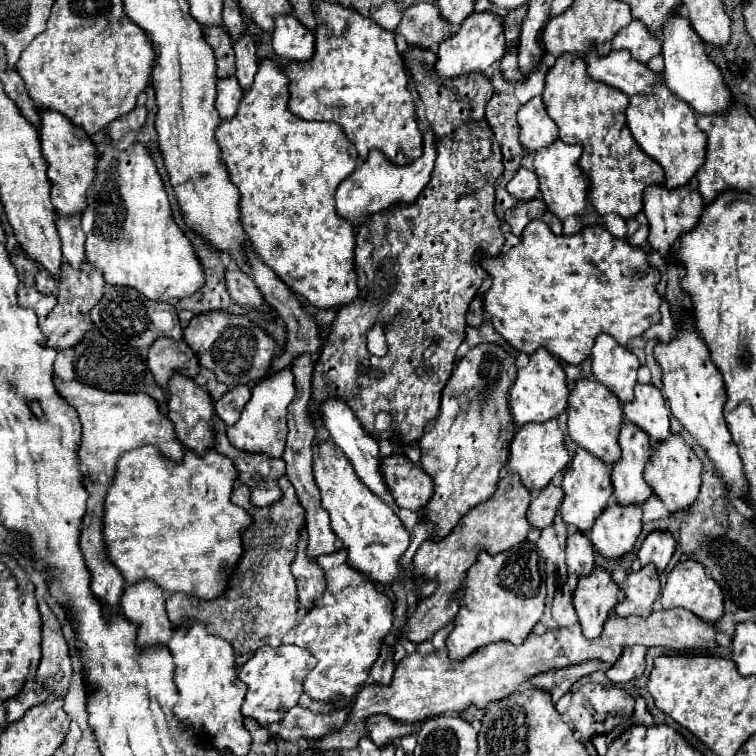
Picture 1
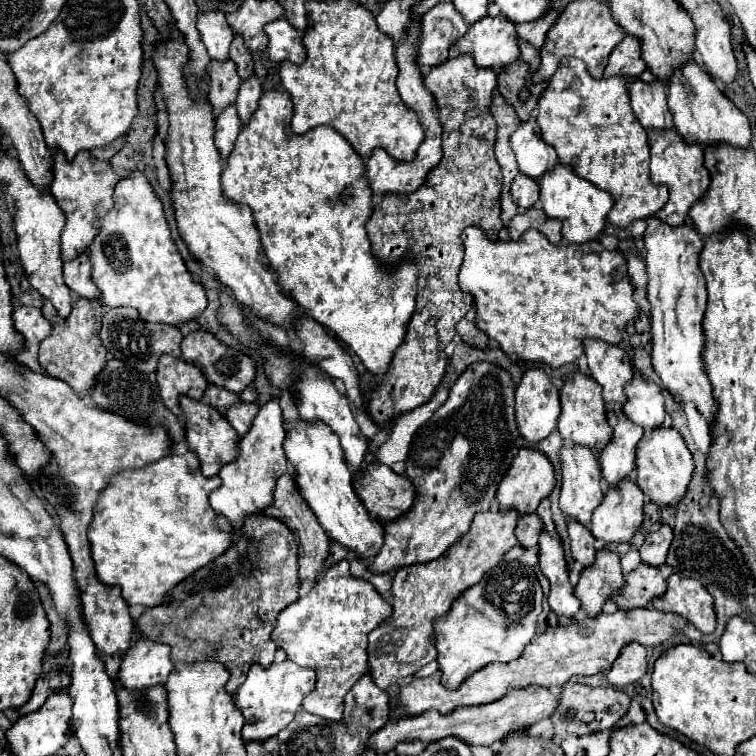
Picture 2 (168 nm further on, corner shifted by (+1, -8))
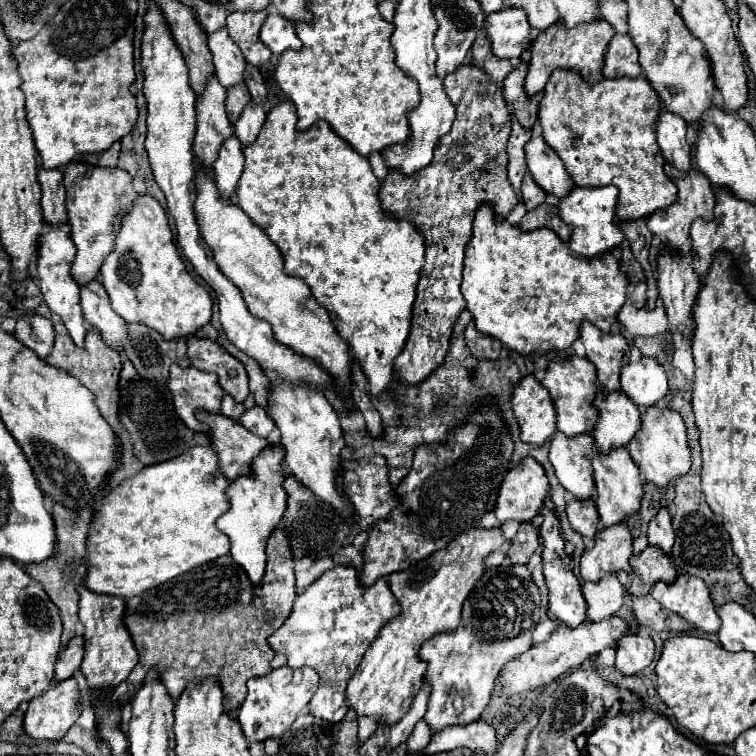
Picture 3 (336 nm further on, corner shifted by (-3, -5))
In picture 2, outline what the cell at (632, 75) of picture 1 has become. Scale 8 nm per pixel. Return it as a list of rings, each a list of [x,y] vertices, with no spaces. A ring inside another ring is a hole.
[[[633,81],[629,85],[629,93],[631,93],[631,107],[645,129],[657,129],[657,131],[675,129],[673,115],[667,107],[667,95],[663,83]]]

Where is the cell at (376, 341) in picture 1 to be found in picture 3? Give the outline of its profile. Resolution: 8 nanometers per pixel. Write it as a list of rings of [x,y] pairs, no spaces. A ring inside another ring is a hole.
[[[283,102],[283,104],[277,104],[275,108],[271,108],[259,136],[255,138],[255,142],[251,146],[247,146],[243,150],[245,168],[243,168],[243,176],[239,178],[239,188],[235,192],[237,204],[251,220],[255,220],[255,224],[259,224],[265,230],[265,234],[281,250],[283,260],[285,260],[285,272],[289,276],[297,276],[297,278],[305,280],[307,286],[311,288],[311,294],[315,296],[315,300],[329,312],[329,316],[333,320],[333,326],[337,328],[339,336],[349,344],[351,354],[355,356],[355,360],[361,364],[361,370],[365,372],[365,376],[369,380],[369,386],[371,386],[369,392],[373,396],[377,396],[379,392],[383,392],[391,384],[391,380],[393,380],[393,360],[401,352],[401,348],[405,346],[405,340],[407,340],[409,330],[411,330],[411,308],[413,308],[413,302],[415,302],[415,282],[419,282],[421,266],[425,262],[425,258],[423,258],[423,254],[425,254],[423,236],[411,222],[393,220],[383,212],[383,208],[379,204],[379,196],[377,196],[379,180],[375,178],[369,160],[365,156],[359,156],[359,152],[355,152],[351,148],[351,144],[347,144],[345,140],[339,140],[339,136],[335,136],[333,128],[327,122],[320,120],[304,132],[299,132],[295,128],[295,124],[297,124],[297,112],[295,112],[295,106],[291,102]]]

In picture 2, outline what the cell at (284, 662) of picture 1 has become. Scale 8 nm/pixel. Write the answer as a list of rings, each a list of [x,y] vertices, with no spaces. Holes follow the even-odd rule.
[[[289,659],[283,663],[273,663],[271,667],[259,667],[253,665],[247,673],[245,683],[237,689],[235,695],[235,707],[245,717],[243,725],[243,741],[265,741],[273,735],[277,735],[281,729],[285,729],[295,713],[299,711],[303,699],[315,689],[315,671],[303,669]]]

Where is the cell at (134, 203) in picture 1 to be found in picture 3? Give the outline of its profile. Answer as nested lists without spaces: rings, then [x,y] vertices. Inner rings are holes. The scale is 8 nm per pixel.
[[[139,194],[135,204],[131,206],[131,212],[123,216],[121,226],[115,232],[115,248],[109,252],[107,260],[103,260],[101,282],[111,298],[113,310],[119,316],[123,316],[127,322],[139,322],[147,324],[149,328],[155,328],[165,340],[193,336],[199,328],[203,328],[211,320],[211,308],[213,308],[211,296],[185,270],[185,264],[173,244],[173,234],[167,222],[167,214],[163,206],[149,194]]]

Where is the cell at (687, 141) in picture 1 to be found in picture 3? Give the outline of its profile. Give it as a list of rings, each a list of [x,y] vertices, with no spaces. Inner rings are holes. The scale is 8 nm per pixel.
[[[665,162],[665,172],[669,174],[669,178],[675,182],[677,190],[679,190],[679,200],[675,200],[671,206],[657,210],[649,216],[647,226],[653,234],[657,234],[663,244],[669,244],[673,250],[679,250],[687,238],[689,238],[689,228],[691,222],[695,218],[703,218],[703,220],[713,220],[713,206],[715,206],[715,198],[713,198],[713,186],[707,180],[707,176],[703,172],[699,172],[697,168],[691,168],[689,172],[679,172],[679,168],[675,168],[673,164]]]

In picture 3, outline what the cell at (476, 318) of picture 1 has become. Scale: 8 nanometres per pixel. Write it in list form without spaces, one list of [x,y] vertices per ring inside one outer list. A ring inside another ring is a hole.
[[[469,322],[465,326],[463,336],[465,336],[465,342],[467,342],[467,346],[469,346],[469,350],[471,350],[471,354],[475,358],[479,358],[479,360],[495,360],[495,358],[499,358],[501,342],[477,332],[473,322]]]

